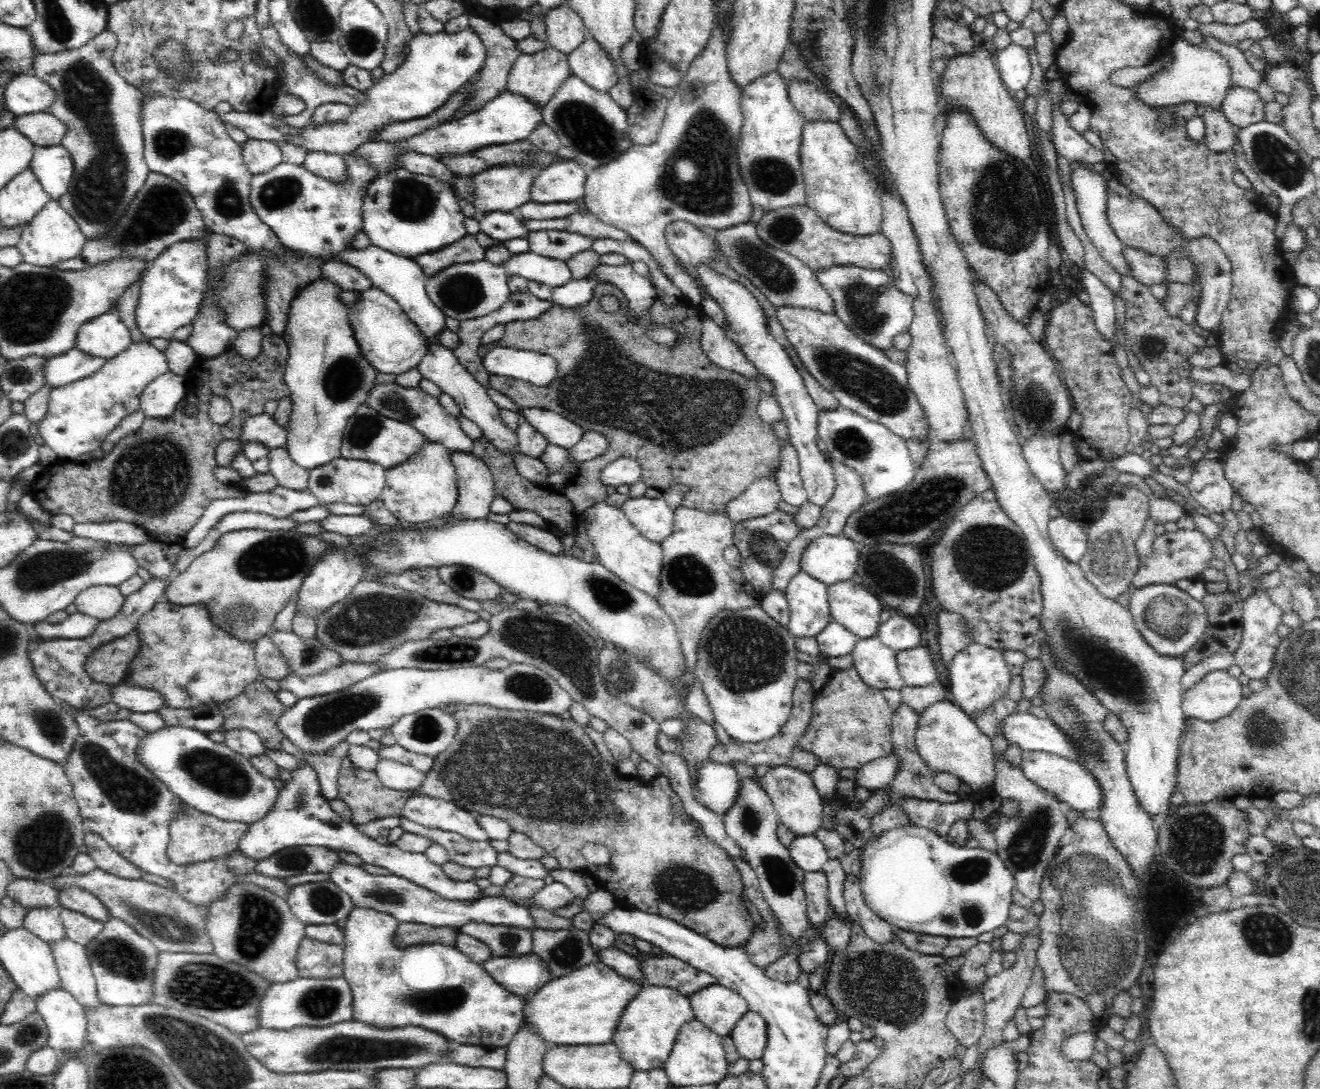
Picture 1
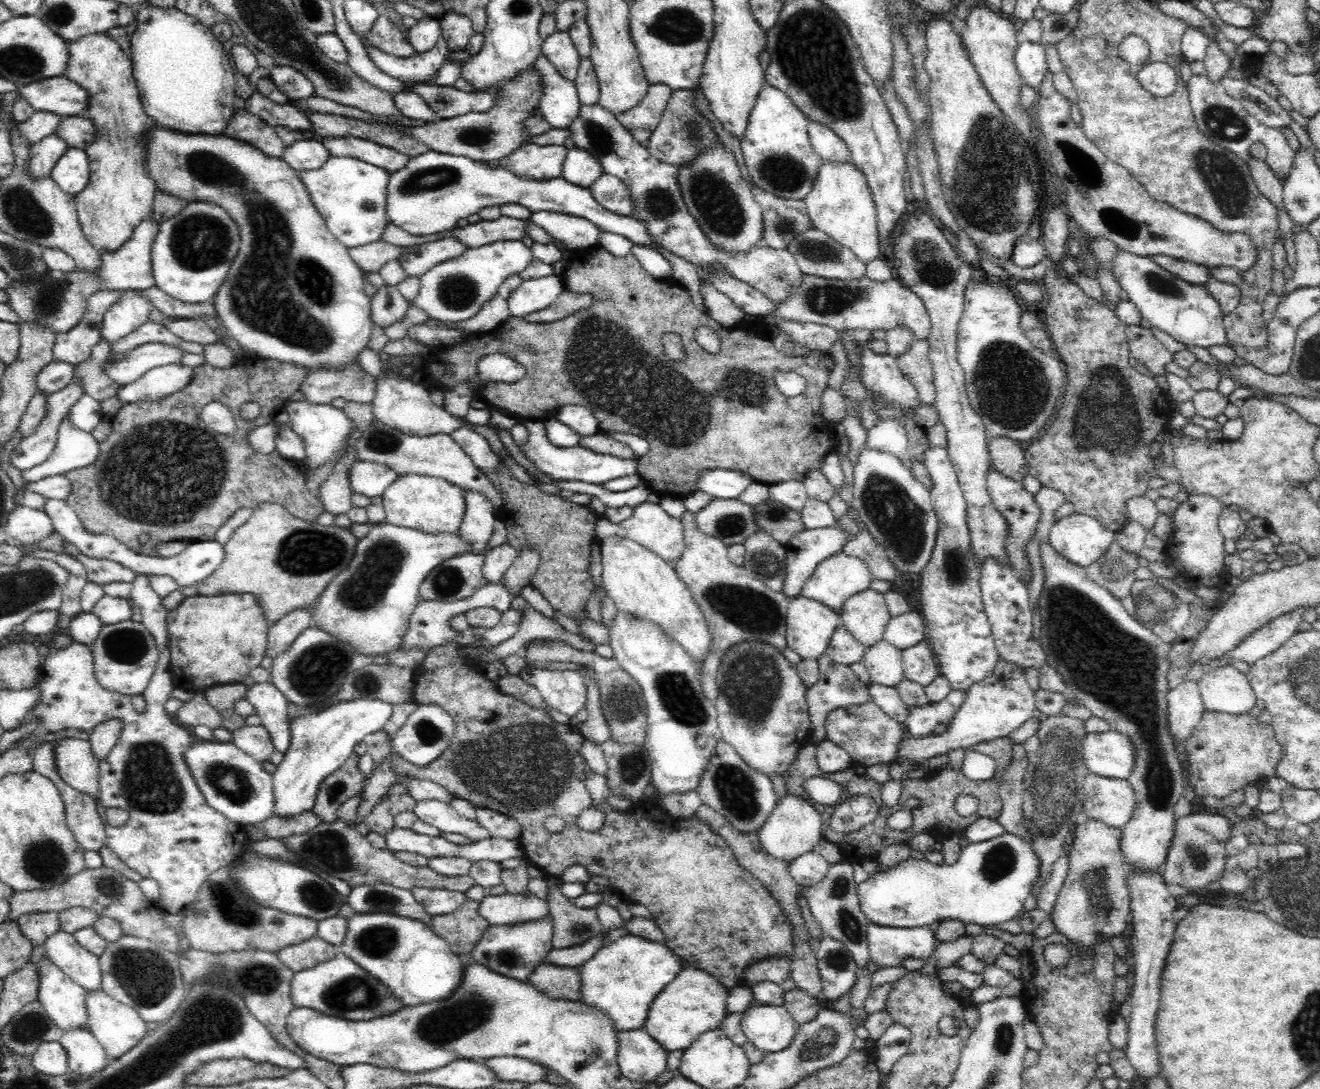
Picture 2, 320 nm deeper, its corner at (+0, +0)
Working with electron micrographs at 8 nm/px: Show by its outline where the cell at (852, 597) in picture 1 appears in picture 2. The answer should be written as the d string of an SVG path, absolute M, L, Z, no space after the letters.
M872 588L859 591L858 594L853 594L850 598L847 598L846 602L843 602L839 616L841 617L840 623L866 648L871 647L883 639L886 625L892 618L885 601L885 596L878 591L872 590Z

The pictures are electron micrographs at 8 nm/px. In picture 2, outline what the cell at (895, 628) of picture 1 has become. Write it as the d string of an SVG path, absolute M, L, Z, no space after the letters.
M915 611L892 617L885 628L883 639L900 650L924 641L925 622Z

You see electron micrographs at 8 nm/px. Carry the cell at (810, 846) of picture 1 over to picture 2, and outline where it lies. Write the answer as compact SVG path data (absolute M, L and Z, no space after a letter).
M810 851L789 863L789 873L798 886L808 888L826 878L830 865L820 854Z

